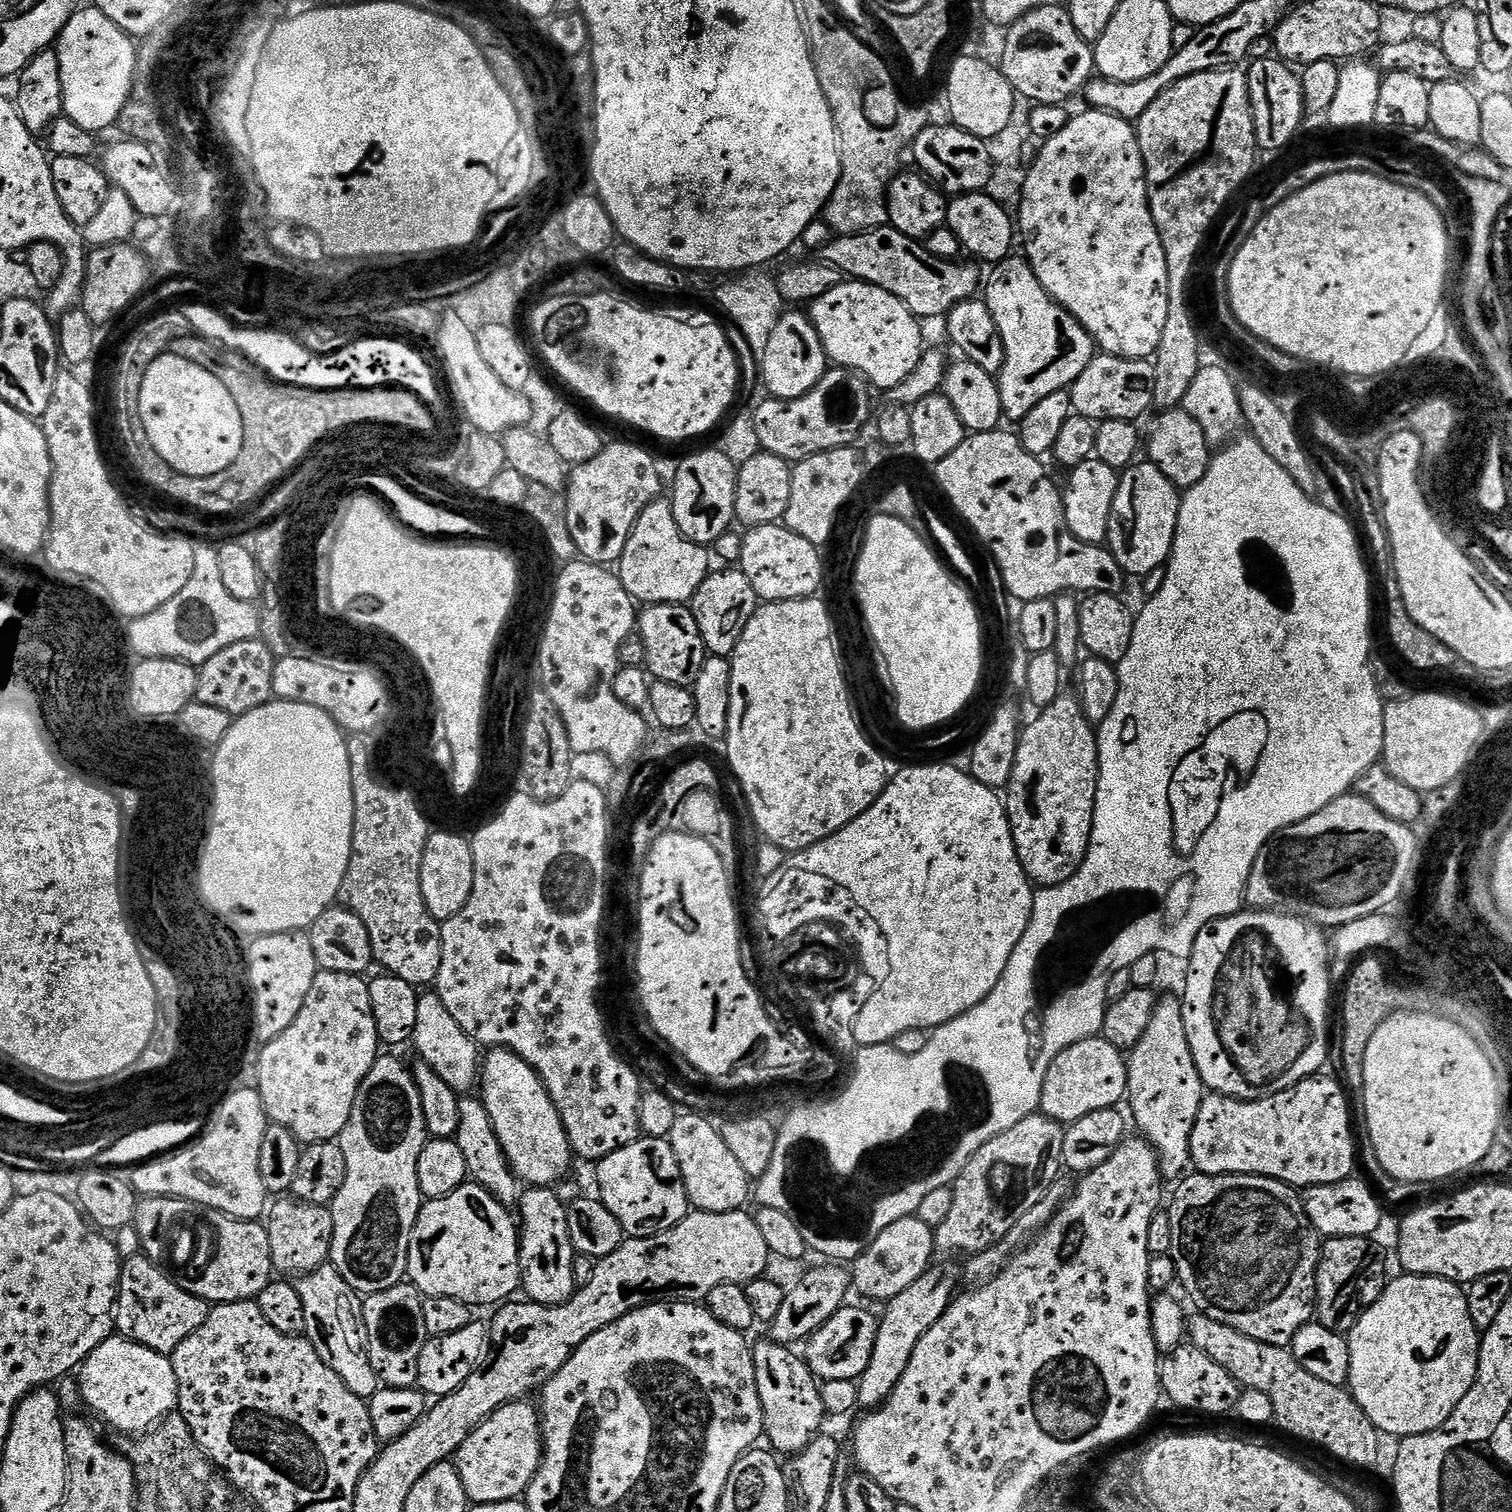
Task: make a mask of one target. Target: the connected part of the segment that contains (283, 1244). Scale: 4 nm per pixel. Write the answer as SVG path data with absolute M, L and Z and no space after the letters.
M295 1198L277 1200L280 1201L277 1204L275 1201L266 1212L273 1269L285 1277L299 1278L329 1263L334 1234L331 1207L322 1204L307 1204Z

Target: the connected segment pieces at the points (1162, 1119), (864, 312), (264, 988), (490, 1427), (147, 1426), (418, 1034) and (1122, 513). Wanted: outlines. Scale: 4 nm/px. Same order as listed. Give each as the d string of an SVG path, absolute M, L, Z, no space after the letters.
M1161 995L1153 1008L1146 1032L1131 1048L1126 1060L1128 1066L1128 1091L1126 1104L1132 1107L1132 1116L1140 1127L1139 1135L1152 1145L1160 1157L1160 1175L1180 1178L1189 1171L1190 1134L1198 1118L1206 1089L1194 1066L1190 1042L1186 1038L1184 1006L1179 999Z
M849 279L847 282L834 286L834 290L826 290L822 298L813 300L810 305L812 325L818 330L818 338L822 338L824 352L833 365L849 368L858 372L873 389L890 390L918 366L922 354L926 351L924 332L920 329L921 321L894 294L882 290L873 284L864 284L861 280Z
M304 930L266 934L247 945L247 950L248 984L252 987L252 1013L256 1023L254 1036L260 1039L261 1045L266 1045L298 1018L298 1010L302 1010L310 986L314 986L318 969L314 949Z
M522 1399L502 1406L489 1420L478 1425L456 1451L454 1463L473 1505L523 1497L536 1477L544 1456L544 1434L537 1405L528 1403Z
M113 1334L109 1336L106 1342L102 1342L93 1350L87 1358L84 1359L84 1363L80 1365L78 1369L78 1383L80 1386L80 1398L85 1405L89 1404L106 1423L112 1428L117 1428L120 1432L136 1432L135 1434L144 1434L149 1430L156 1427L165 1416L173 1415L177 1411L180 1399L178 1398L178 1378L174 1374L174 1366L171 1359L163 1352L155 1352L150 1350L146 1346L136 1344L132 1340L125 1340L123 1336L119 1334Z
M428 990L423 993L418 1002L418 1023L414 1025L414 1034L411 1043L416 1044L419 1059L446 1082L458 1094L468 1094L477 1087L482 1076L482 1052L477 1044L472 1041L458 1026L458 1021L442 1006L442 998L438 998L435 991Z
M1133 462L1119 473L1120 481L1118 490L1114 494L1114 506L1110 514L1108 523L1108 538L1106 547L1109 552L1114 554L1118 566L1129 577L1143 578L1150 574L1150 570L1155 570L1168 563L1168 555L1174 546L1174 534L1178 526L1178 510L1180 509L1181 489L1158 470L1151 462Z

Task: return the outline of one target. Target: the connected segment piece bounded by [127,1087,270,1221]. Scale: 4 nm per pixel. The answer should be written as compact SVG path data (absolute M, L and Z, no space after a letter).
M255 1087L229 1091L224 1099L212 1109L202 1131L195 1140L189 1140L182 1148L171 1154L153 1156L133 1167L127 1183L141 1197L173 1196L175 1200L186 1200L189 1205L201 1204L204 1210L224 1212L235 1220L259 1221L270 1204L270 1193L262 1186L262 1170L258 1170L258 1157L262 1151L262 1137L270 1121L259 1091Z

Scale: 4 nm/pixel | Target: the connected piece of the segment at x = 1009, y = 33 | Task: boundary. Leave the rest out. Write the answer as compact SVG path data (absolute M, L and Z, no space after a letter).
M1042 6L1030 10L1022 18L1018 18L1006 28L1006 54L1002 54L1002 62L998 66L1010 82L1010 86L1018 94L1026 94L1034 104L1063 105L1072 95L1079 93L1096 72L1096 54L1093 45L1084 41L1082 34L1074 30L1074 22L1070 22L1070 14L1064 6Z

